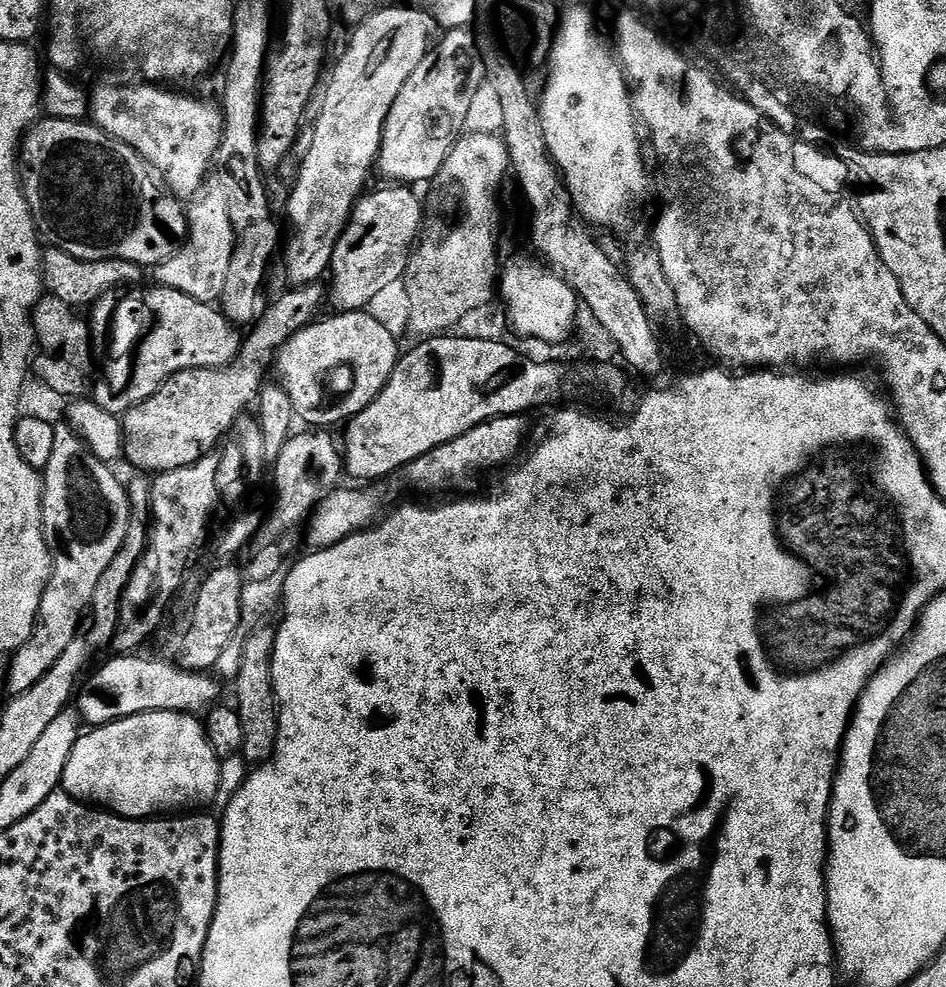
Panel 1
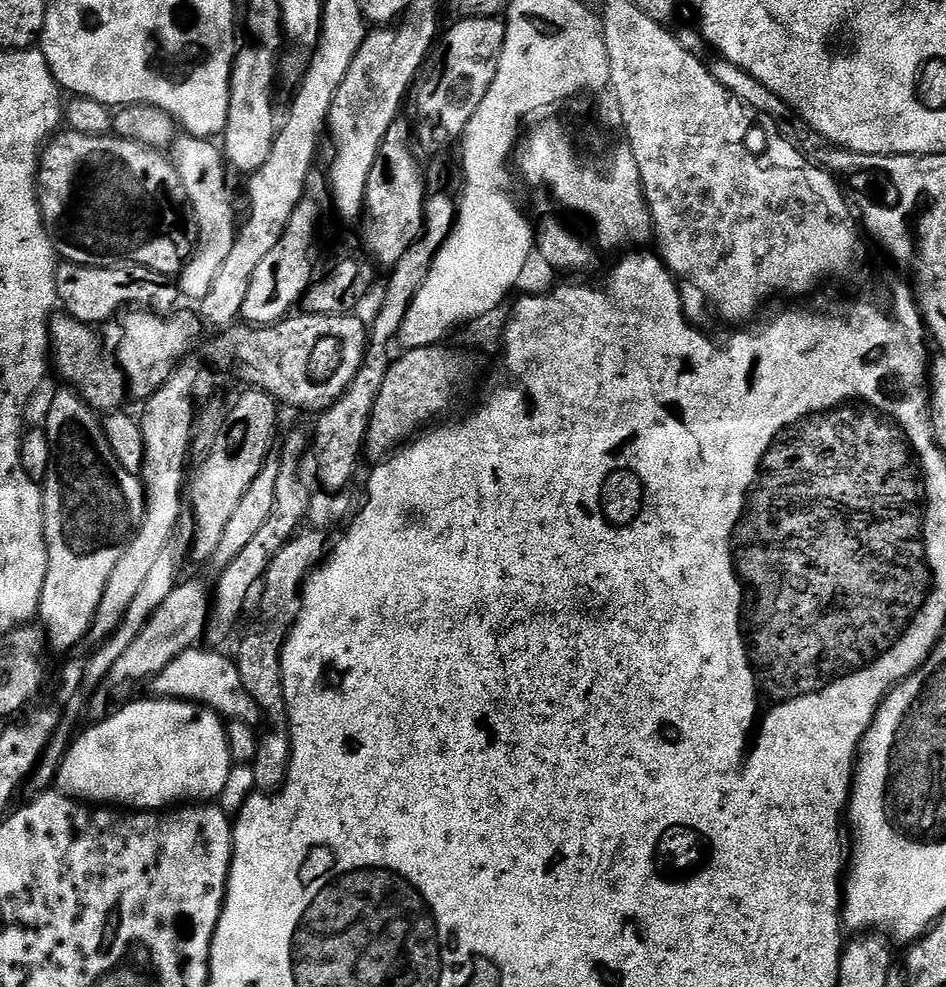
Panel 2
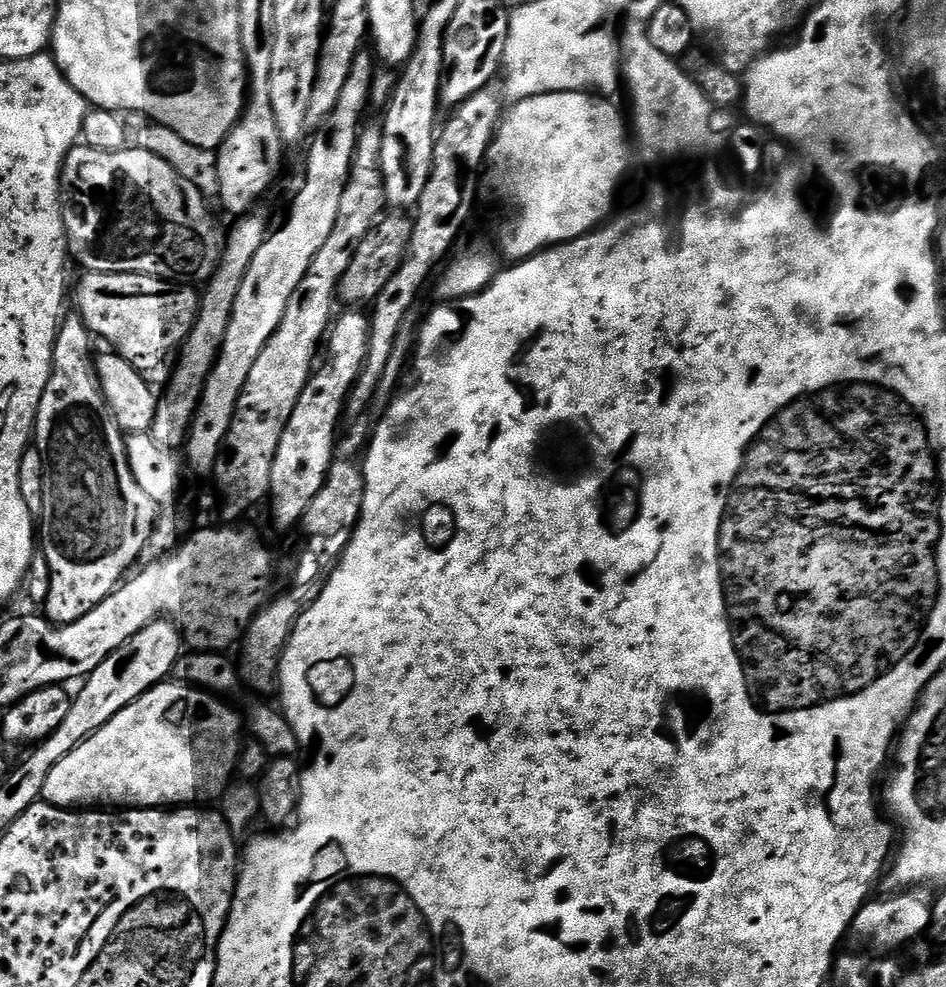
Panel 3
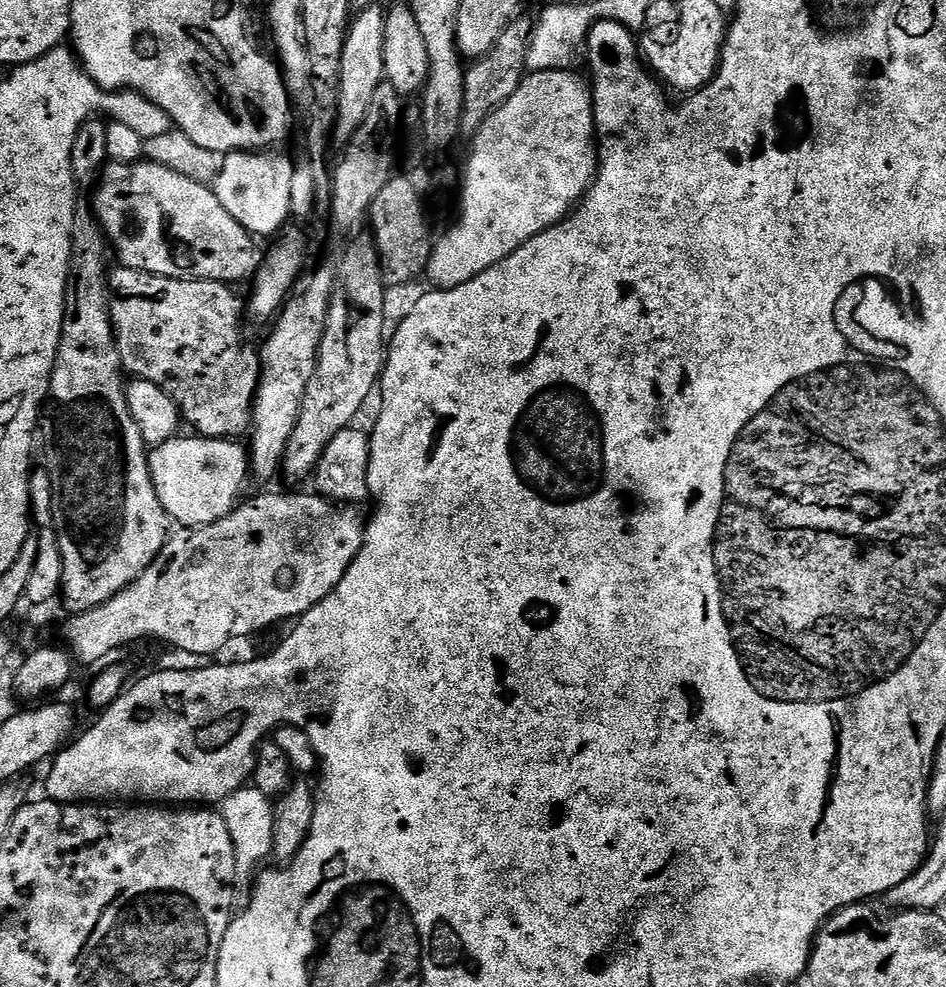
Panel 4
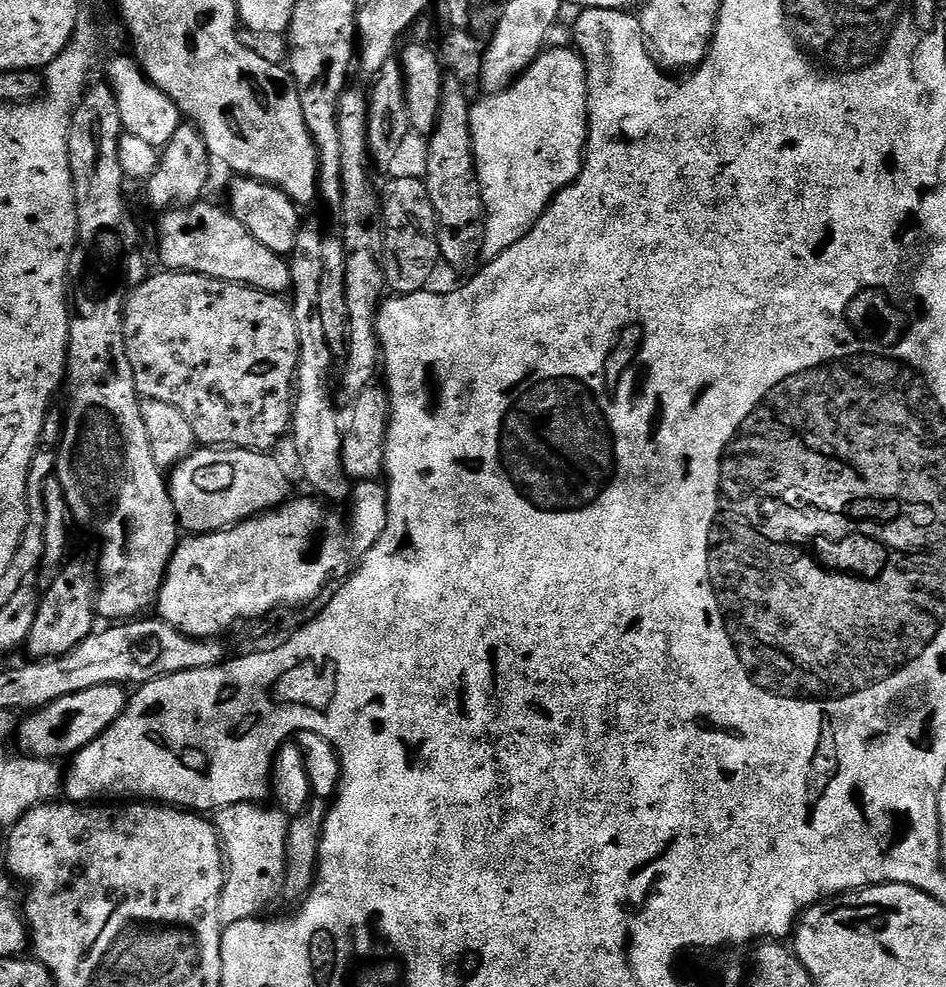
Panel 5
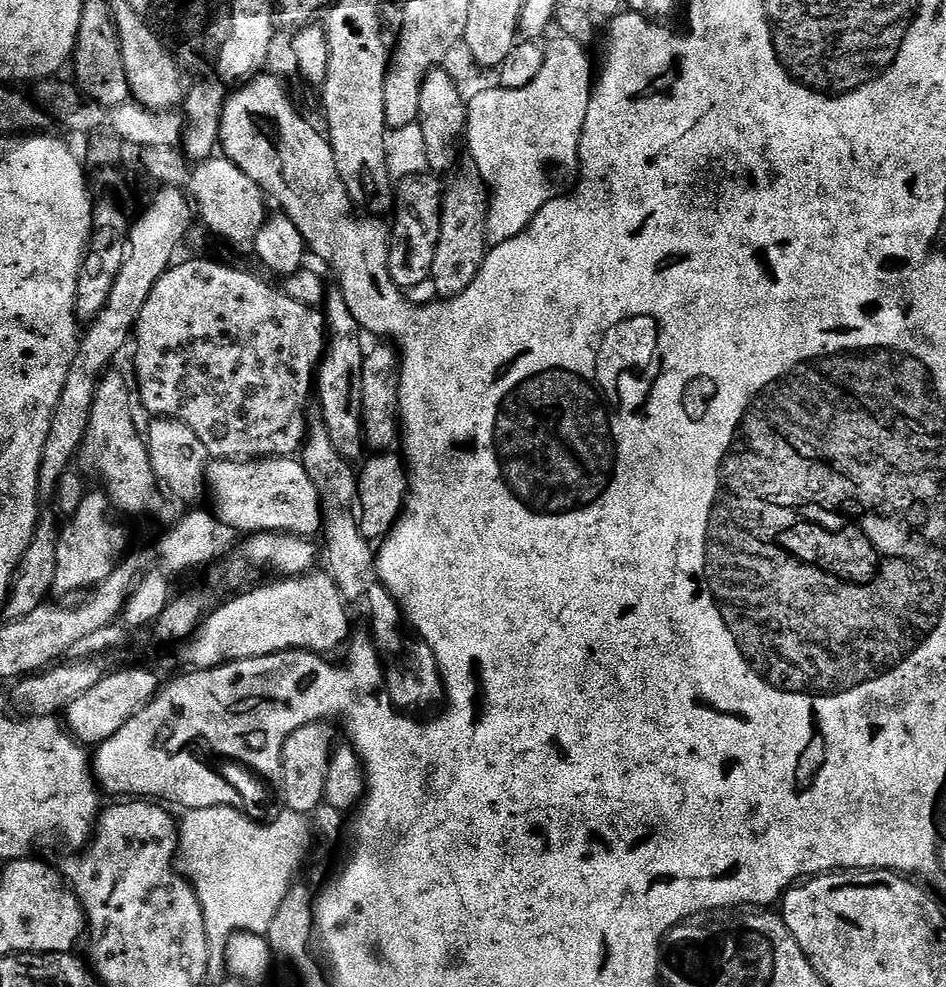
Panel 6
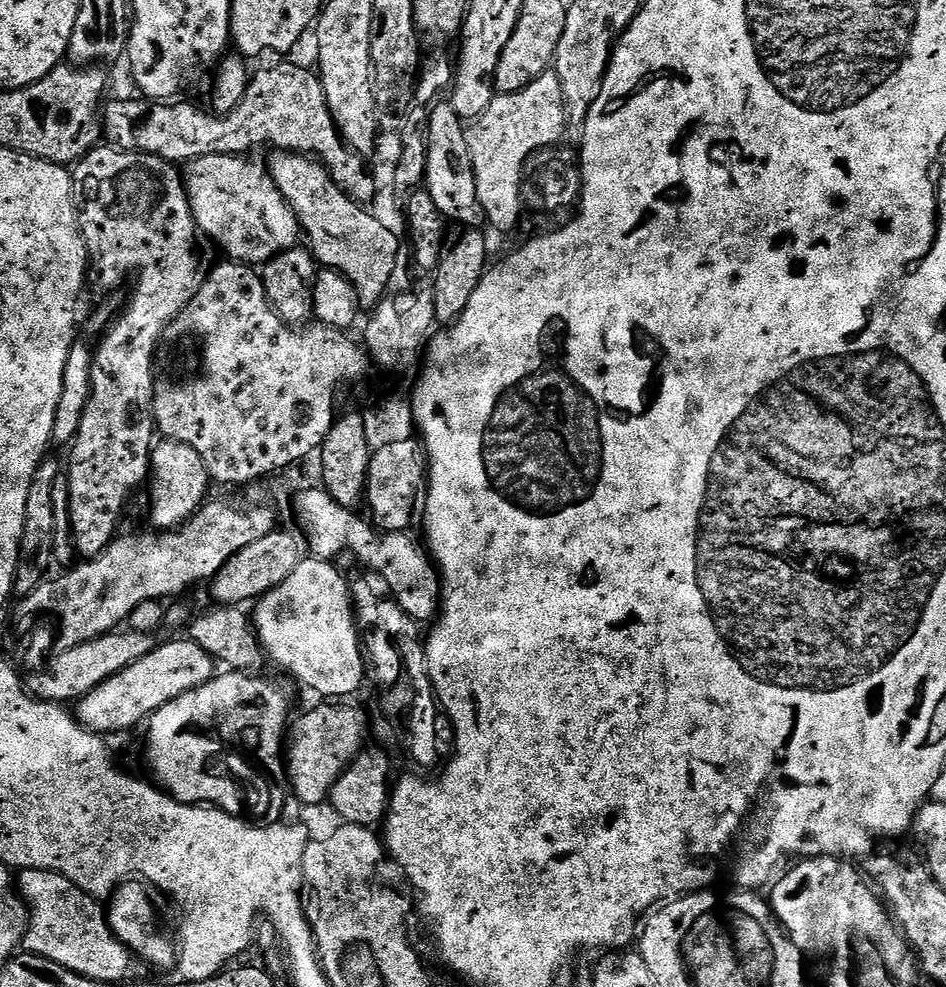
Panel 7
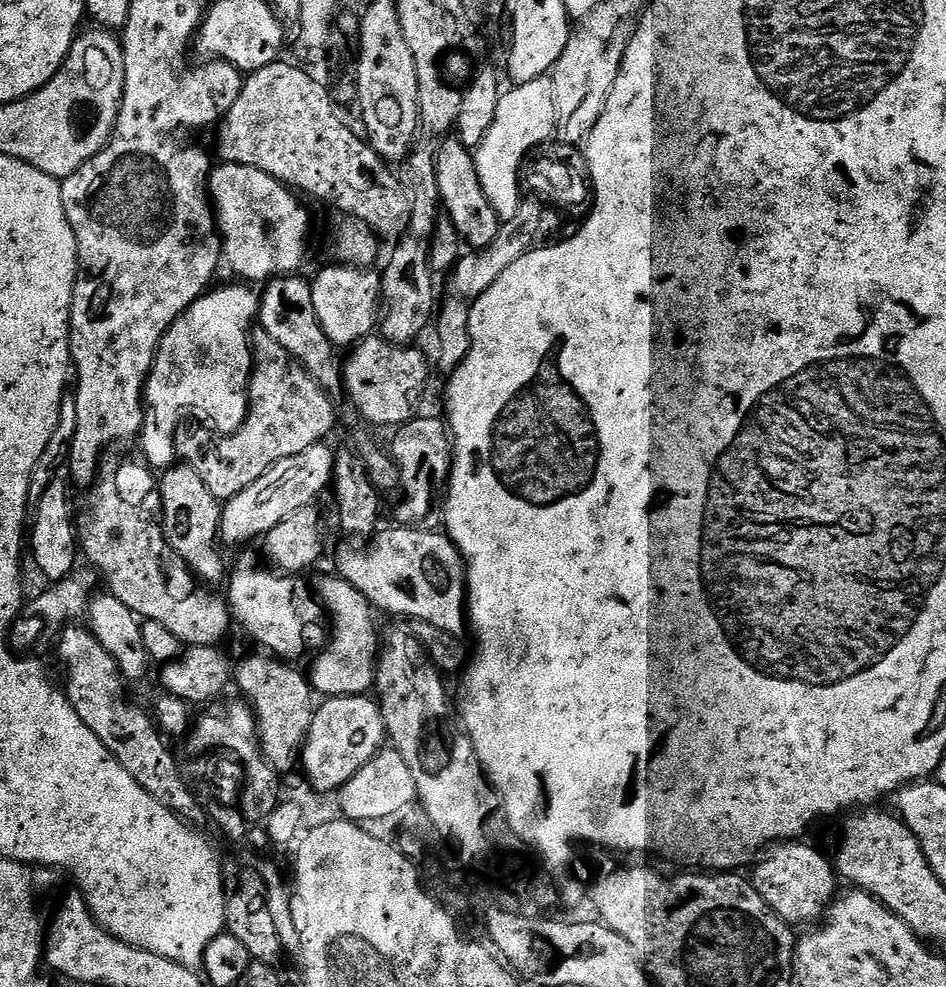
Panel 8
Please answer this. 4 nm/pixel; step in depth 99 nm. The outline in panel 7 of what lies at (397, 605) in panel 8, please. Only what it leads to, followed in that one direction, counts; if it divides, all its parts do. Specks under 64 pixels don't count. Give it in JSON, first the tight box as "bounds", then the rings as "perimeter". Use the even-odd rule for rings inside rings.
{"bounds":[296,486,442,622],"perimeter":[[[316,486],[316,488],[308,488],[305,492],[300,492],[296,496],[296,516],[300,519],[300,524],[298,523],[299,531],[303,532],[304,536],[308,540],[308,551],[311,553],[313,557],[317,560],[331,560],[335,561],[337,559],[336,556],[340,556],[343,552],[349,552],[350,555],[353,556],[354,559],[357,560],[360,564],[365,564],[367,571],[369,573],[376,573],[381,575],[382,578],[389,583],[390,590],[392,591],[392,596],[395,601],[404,608],[408,615],[412,616],[412,619],[417,622],[424,622],[424,620],[429,620],[429,622],[435,621],[437,619],[438,613],[442,608],[442,577],[429,553],[426,551],[425,545],[423,543],[420,544],[415,540],[415,535],[409,534],[407,532],[390,532],[387,530],[381,531],[382,534],[379,536],[378,533],[375,532],[374,529],[371,528],[370,525],[367,524],[366,521],[363,520],[362,517],[356,516],[360,514],[353,514],[349,509],[343,508],[342,506],[338,506],[338,502],[334,502],[334,498],[330,495],[329,492],[325,492],[323,487]]]}

